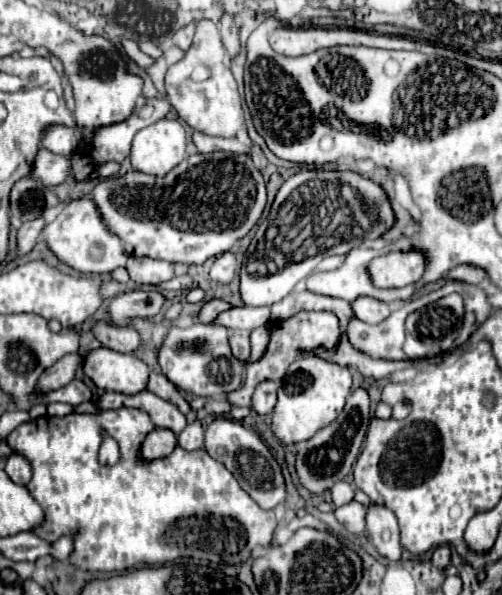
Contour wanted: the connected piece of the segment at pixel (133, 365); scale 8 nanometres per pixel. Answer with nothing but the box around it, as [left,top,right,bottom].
[82,347,150,395]

